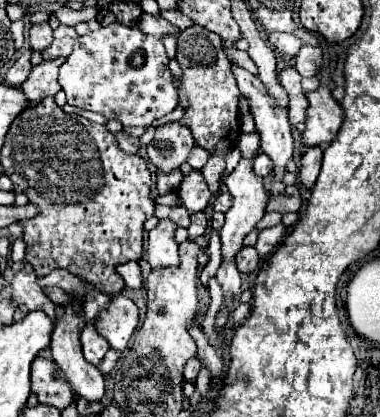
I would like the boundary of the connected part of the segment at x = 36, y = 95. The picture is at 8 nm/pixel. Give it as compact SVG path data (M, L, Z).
M64 57L52 59L52 61L42 61L40 65L36 65L32 69L26 83L22 83L22 91L28 99L28 105L36 105L44 97L56 95L62 89L58 83L58 67L62 61L64 61Z

